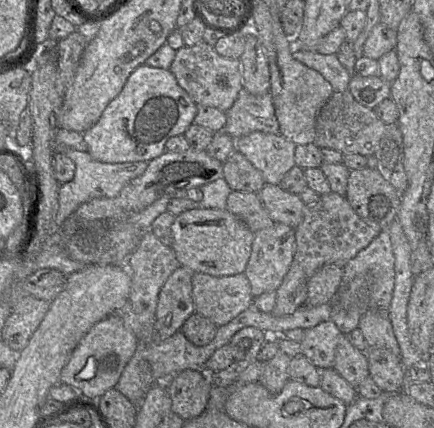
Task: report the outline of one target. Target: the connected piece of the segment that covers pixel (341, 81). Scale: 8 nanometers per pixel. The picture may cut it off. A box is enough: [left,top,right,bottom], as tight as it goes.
[293,46,350,92]

